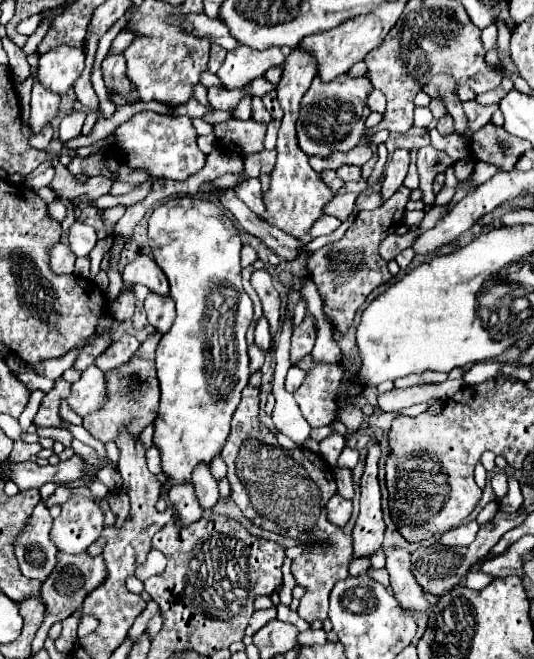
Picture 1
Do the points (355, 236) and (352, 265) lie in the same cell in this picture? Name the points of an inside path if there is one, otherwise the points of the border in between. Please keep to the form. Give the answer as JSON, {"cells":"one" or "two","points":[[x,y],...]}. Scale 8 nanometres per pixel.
{"cells":"one","points":[[352,250]]}

